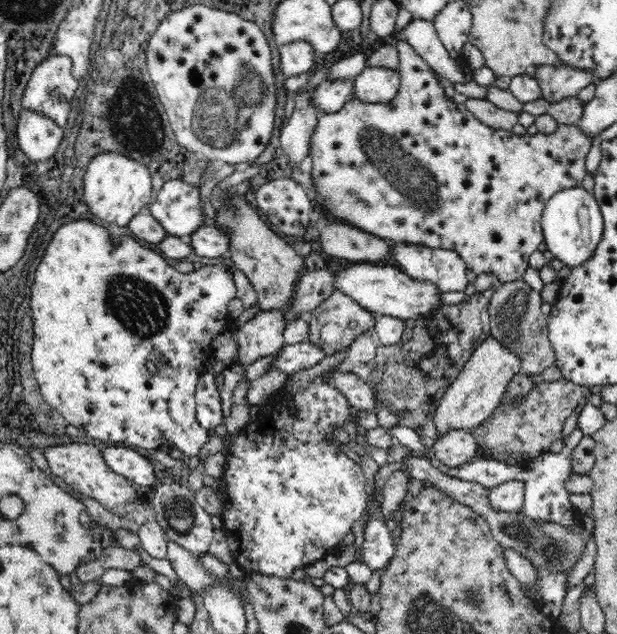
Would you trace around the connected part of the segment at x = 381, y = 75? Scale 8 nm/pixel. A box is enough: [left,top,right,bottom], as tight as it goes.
[354,66,400,102]

